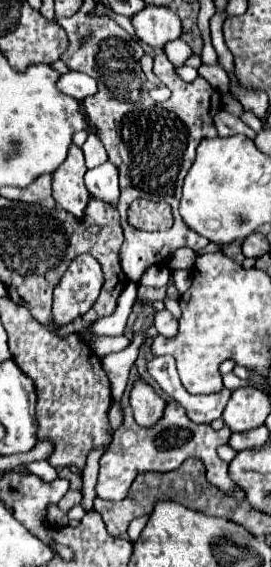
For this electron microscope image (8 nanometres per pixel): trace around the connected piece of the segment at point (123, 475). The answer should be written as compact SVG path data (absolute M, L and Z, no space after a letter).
M168 402L166 404L166 414L158 426L152 430L142 430L134 418L132 418L132 408L124 410L124 422L122 426L114 432L110 446L100 458L100 474L98 474L98 484L96 484L96 494L104 500L124 500L134 478L142 472L170 472L176 470L186 458L198 458L206 466L206 478L210 484L218 486L220 490L234 494L234 498L244 498L244 492L230 482L228 476L228 464L222 462L216 454L216 448L220 444L226 444L230 438L230 428L224 426L222 430L214 430L210 424L194 424L182 406L178 402Z

